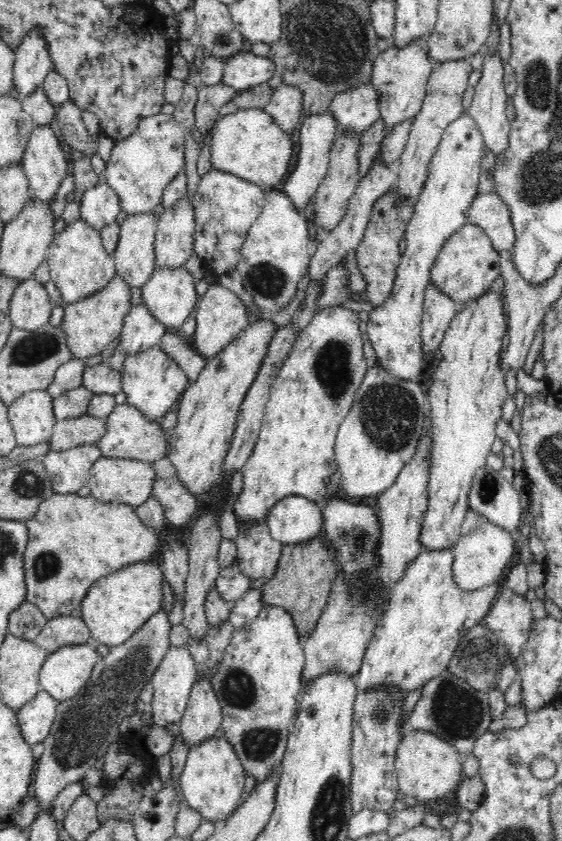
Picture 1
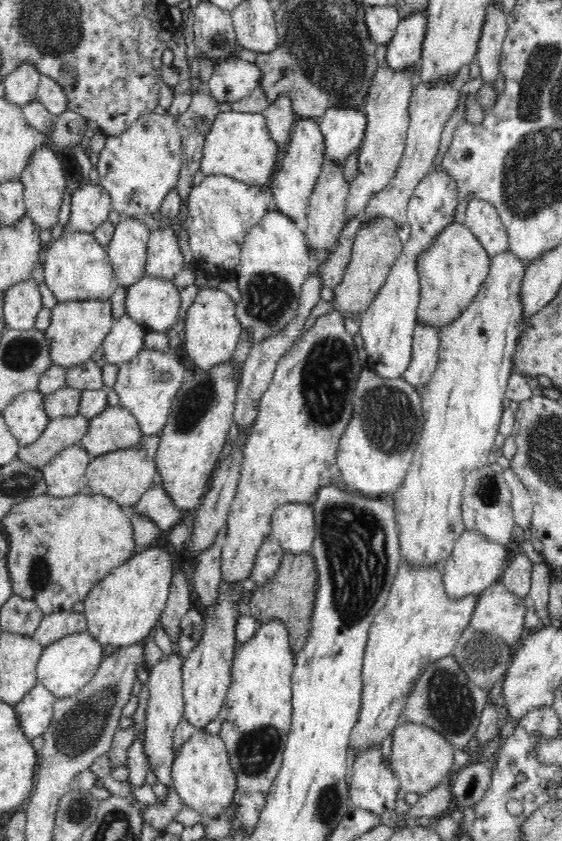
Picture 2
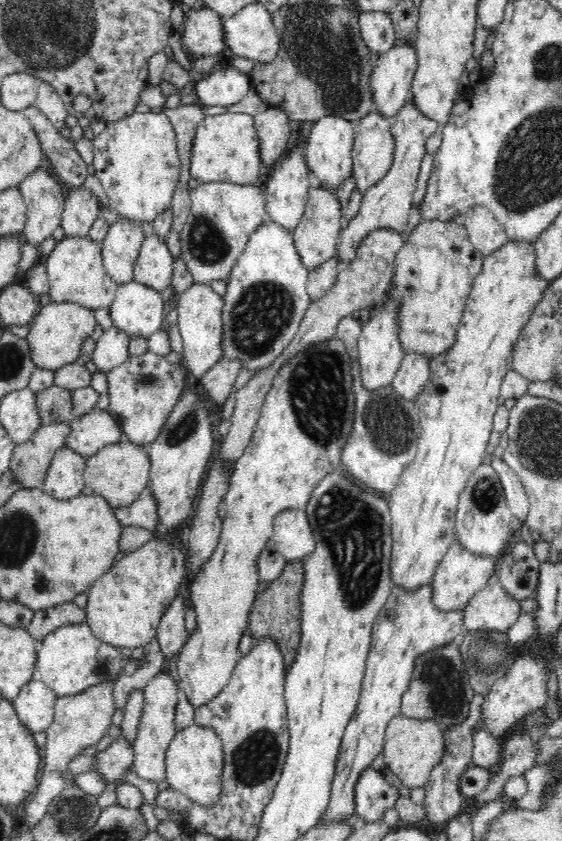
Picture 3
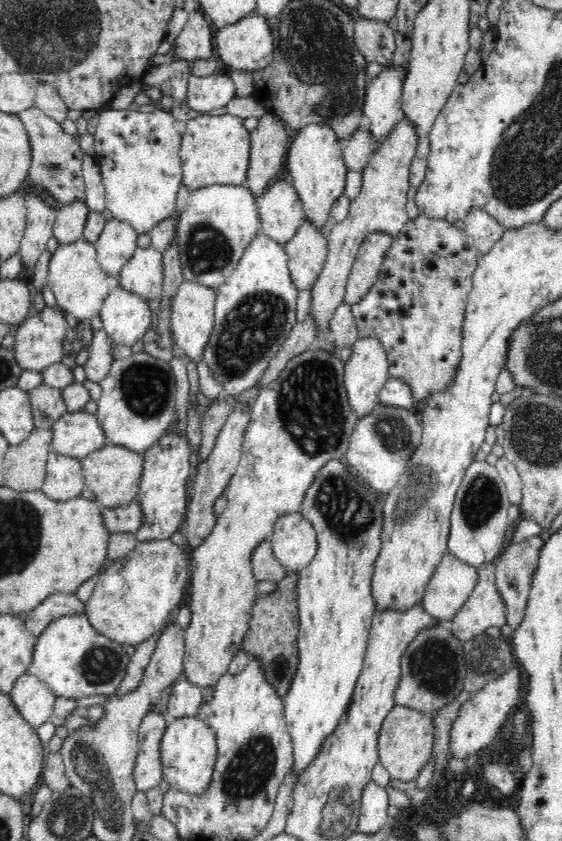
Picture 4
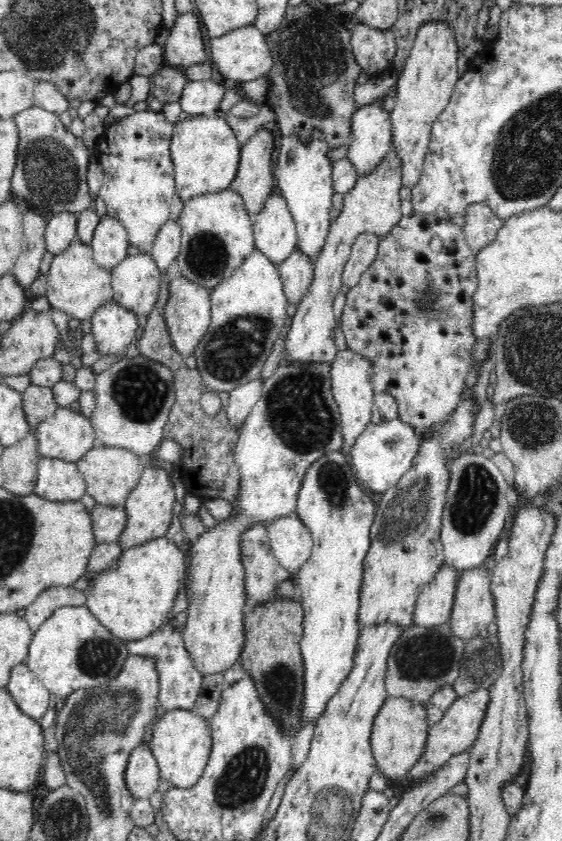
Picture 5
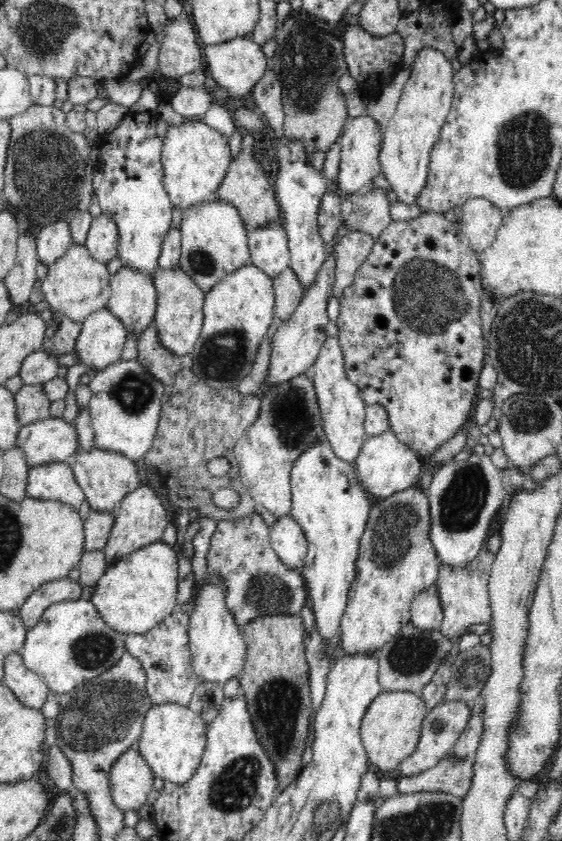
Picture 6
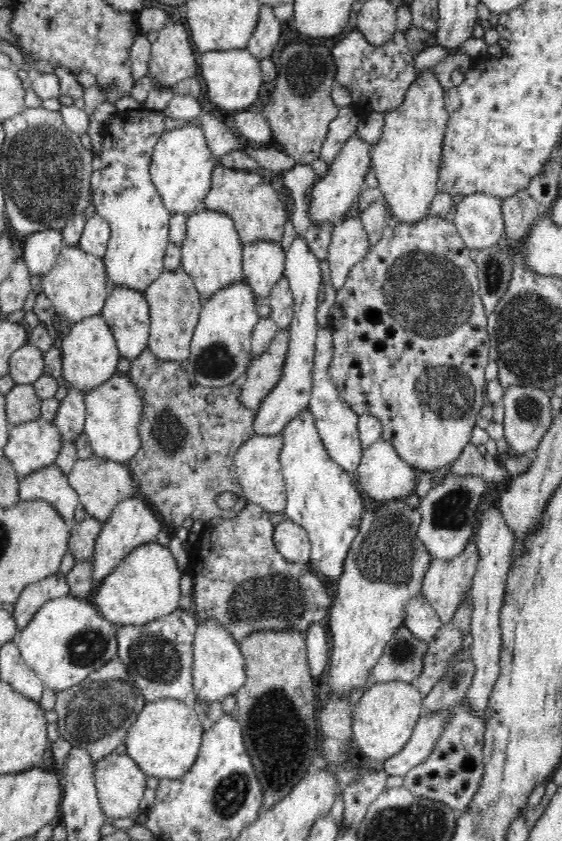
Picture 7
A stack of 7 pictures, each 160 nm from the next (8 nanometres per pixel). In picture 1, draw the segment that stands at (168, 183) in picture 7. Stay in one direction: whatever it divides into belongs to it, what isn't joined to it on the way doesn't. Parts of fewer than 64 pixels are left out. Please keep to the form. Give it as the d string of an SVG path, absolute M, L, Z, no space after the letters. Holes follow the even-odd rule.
M240 108L219 117L211 134L211 166L226 171L262 188L274 187L290 172L294 142L289 133L280 129L272 115L263 109Z

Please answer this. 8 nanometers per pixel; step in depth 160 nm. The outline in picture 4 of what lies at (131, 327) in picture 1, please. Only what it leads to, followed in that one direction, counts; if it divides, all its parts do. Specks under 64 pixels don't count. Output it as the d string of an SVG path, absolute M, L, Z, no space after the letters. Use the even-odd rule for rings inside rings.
M104 330L93 333L94 338L89 348L90 354L83 368L86 379L99 383L110 370L114 345Z

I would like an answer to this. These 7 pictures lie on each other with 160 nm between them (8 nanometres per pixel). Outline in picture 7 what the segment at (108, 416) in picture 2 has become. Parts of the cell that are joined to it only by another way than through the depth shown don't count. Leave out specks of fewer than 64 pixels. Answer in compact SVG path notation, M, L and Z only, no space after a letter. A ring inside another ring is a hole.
M37 419L10 426L8 442L2 449L2 453L4 453L4 458L12 463L16 476L22 478L23 476L28 476L31 472L54 464L62 445L58 427L54 423Z

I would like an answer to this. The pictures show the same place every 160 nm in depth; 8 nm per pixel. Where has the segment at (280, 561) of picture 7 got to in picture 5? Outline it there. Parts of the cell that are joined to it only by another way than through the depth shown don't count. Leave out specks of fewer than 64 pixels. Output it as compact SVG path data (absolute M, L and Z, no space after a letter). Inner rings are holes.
M258 524L248 526L248 530L240 538L240 546L246 585L246 607L284 599L276 594L275 587L283 580L293 580L293 575L271 554L267 527Z

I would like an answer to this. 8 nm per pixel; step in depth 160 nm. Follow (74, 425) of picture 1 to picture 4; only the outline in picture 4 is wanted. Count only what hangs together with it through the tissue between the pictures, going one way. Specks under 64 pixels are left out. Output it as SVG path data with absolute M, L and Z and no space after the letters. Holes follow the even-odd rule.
M35 427L24 442L9 445L4 454L5 485L15 491L40 491L46 478L46 462L51 451L52 428Z

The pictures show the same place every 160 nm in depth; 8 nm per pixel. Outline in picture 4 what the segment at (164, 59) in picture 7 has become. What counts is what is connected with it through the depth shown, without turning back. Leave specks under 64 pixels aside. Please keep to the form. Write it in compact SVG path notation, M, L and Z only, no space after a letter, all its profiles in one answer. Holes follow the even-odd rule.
M192 12L172 48L175 58L193 62L196 59L210 58L214 52L212 26L210 20L199 12Z

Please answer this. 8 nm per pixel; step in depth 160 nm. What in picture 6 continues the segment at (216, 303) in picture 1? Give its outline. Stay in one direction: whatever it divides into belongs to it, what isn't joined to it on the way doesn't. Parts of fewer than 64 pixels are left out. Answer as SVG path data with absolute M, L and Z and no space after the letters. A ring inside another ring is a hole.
M158 269L153 280L157 291L153 324L161 344L179 358L191 354L203 327L205 293L181 269Z

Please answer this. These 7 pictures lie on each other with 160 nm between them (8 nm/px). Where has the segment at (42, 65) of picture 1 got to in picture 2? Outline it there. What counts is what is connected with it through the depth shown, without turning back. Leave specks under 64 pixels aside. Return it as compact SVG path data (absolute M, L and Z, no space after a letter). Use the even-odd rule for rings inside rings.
M24 61L17 70L4 78L5 99L21 107L34 101L40 78L36 65Z

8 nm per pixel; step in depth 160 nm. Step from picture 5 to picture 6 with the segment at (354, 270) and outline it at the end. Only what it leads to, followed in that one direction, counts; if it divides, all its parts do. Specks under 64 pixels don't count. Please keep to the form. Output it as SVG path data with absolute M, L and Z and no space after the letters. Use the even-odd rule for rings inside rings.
M350 230L333 245L335 264L334 297L339 298L343 291L353 284L360 264L368 258L372 250L374 238L368 233Z

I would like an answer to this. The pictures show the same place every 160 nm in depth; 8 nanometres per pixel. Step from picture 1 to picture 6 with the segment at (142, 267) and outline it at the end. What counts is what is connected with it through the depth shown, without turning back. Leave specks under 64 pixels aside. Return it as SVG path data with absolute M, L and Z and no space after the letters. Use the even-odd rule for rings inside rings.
M101 214L92 219L85 247L90 254L105 265L118 254L118 227L108 216Z

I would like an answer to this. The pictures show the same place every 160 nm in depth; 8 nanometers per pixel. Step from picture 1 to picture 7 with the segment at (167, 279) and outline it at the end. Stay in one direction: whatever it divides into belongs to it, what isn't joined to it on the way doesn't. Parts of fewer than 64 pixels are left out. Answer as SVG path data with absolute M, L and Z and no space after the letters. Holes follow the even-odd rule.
M101 314L84 318L72 324L69 329L68 335L62 338L62 376L69 388L78 389L86 394L116 373L116 366L121 359L119 349L110 325Z

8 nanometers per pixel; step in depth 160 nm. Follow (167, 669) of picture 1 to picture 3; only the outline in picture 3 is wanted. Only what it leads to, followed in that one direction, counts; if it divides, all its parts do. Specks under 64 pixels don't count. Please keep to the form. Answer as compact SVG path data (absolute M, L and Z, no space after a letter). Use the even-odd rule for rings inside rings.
M159 672L143 688L145 703L136 732L136 740L133 742L134 767L136 775L146 781L160 783L167 779L165 770L165 757L168 746L174 738L176 704L178 704L178 687L176 681L169 672Z

